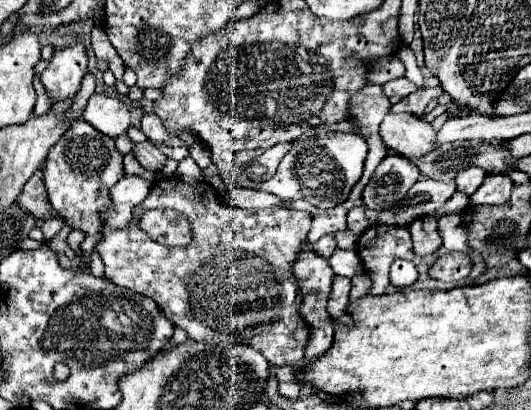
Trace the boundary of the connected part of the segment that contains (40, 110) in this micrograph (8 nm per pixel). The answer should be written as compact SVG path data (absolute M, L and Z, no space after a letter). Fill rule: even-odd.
M39 79L33 81L33 87L35 87L35 91L37 91L37 103L35 103L33 115L43 115L43 113L47 113L47 111L53 107L53 101L51 101L49 93L43 89L43 85L41 85Z

